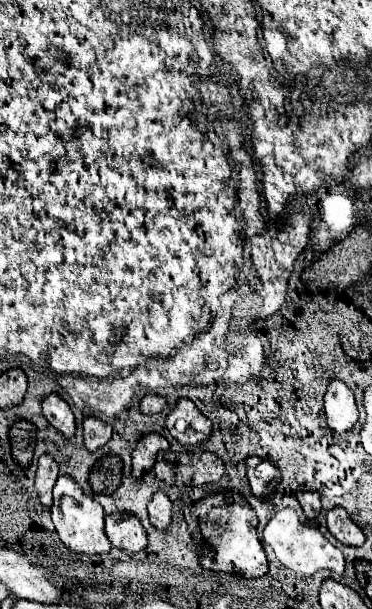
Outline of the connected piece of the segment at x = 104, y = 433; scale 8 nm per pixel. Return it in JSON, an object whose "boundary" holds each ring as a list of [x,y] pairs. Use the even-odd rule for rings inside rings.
{"boundary":[[[98,417],[84,419],[84,445],[88,451],[96,451],[98,447],[106,445],[112,437],[112,425]]]}

